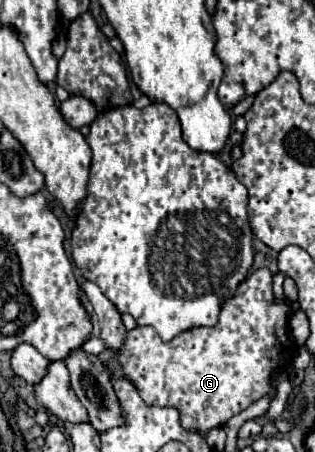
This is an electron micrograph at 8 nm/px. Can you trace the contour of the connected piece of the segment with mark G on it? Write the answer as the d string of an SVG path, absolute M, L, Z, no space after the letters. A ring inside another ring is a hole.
M261 268L261 270L251 272L249 278L247 278L245 282L241 282L241 286L237 288L235 296L229 298L229 300L223 304L221 314L219 314L219 322L217 322L213 328L193 328L193 330L187 330L187 332L175 336L171 342L161 342L161 338L157 336L157 332L155 332L151 326L137 326L135 330L127 332L127 340L125 340L123 348L119 350L119 364L123 366L123 370L125 370L125 374L129 376L129 380L137 386L141 398L143 398L147 404L151 404L151 406L173 406L173 408L177 408L177 410L181 412L181 424L183 424L187 430L207 432L207 430L211 430L211 428L215 428L215 426L225 424L231 416L239 414L239 412L245 410L251 402L259 400L263 394L267 394L269 390L273 390L273 388L275 388L275 378L269 378L269 376L271 376L271 374L277 374L281 368L289 366L289 362L291 362L291 360L295 358L295 354L297 354L297 346L291 342L289 324L287 324L289 314L291 314L291 306L289 306L289 302L285 302L285 304L275 304L275 302L273 302L273 286L271 286L271 284L273 284L273 278L271 278L271 272L269 272L267 268Z

